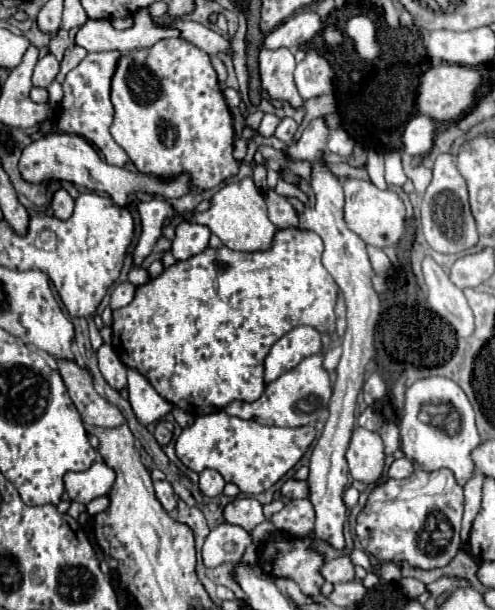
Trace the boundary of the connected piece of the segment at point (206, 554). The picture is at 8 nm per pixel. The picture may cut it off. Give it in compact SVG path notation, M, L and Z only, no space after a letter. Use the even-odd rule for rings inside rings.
M223 523L207 535L203 553L201 553L203 563L205 563L205 567L217 567L221 563L233 565L243 557L245 549L251 543L253 543L253 539L245 529Z

